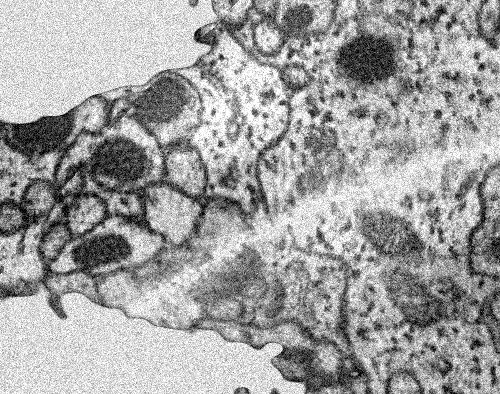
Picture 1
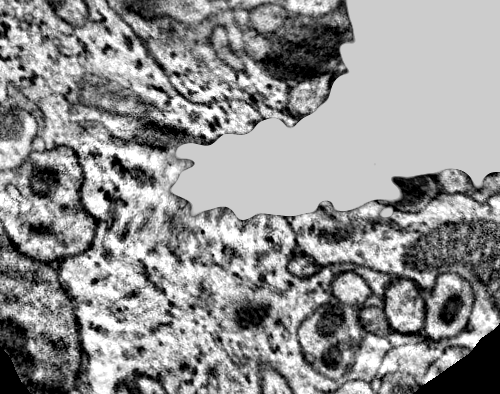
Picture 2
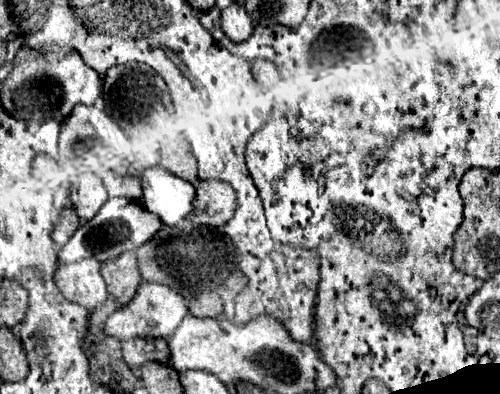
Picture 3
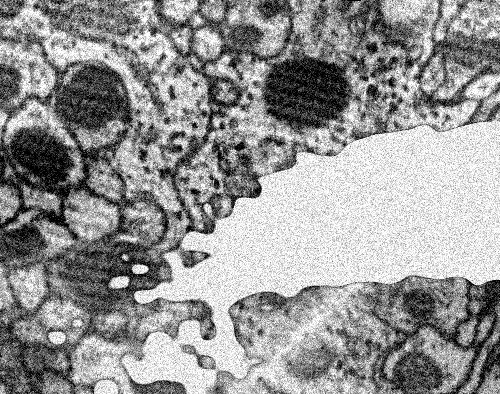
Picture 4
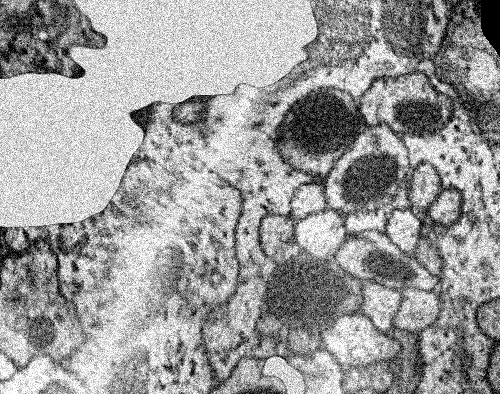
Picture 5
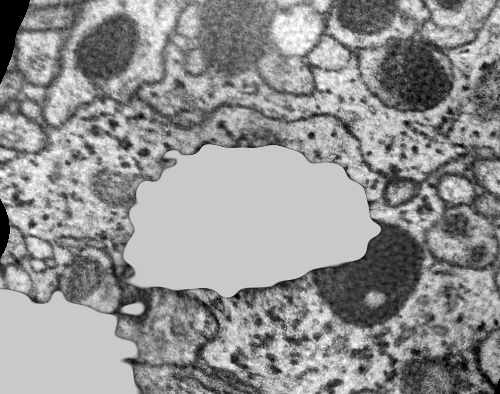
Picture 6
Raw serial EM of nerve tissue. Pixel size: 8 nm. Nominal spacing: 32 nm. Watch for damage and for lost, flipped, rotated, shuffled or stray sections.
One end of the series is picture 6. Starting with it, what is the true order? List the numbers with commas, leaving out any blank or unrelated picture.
6, 5, 4, 3, 1, 2

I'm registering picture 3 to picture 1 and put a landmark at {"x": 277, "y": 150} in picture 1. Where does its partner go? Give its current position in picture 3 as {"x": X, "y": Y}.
{"x": 265, "y": 140}

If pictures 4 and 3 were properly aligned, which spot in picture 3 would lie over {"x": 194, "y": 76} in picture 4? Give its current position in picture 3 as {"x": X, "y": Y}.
{"x": 231, "y": 58}

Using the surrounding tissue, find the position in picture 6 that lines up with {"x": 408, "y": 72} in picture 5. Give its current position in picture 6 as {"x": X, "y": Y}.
{"x": 497, "y": 8}

